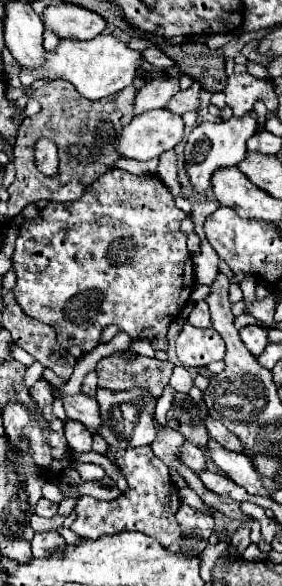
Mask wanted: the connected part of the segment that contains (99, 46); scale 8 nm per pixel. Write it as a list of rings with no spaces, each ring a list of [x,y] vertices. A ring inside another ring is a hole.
[[[100,34],[94,40],[76,40],[76,38],[62,38],[58,46],[46,52],[46,66],[42,70],[22,70],[20,80],[22,86],[32,86],[36,80],[66,80],[70,82],[84,98],[88,100],[102,100],[120,92],[122,88],[130,86],[136,70],[140,66],[142,54],[126,46],[126,42],[118,40],[112,34]]]

